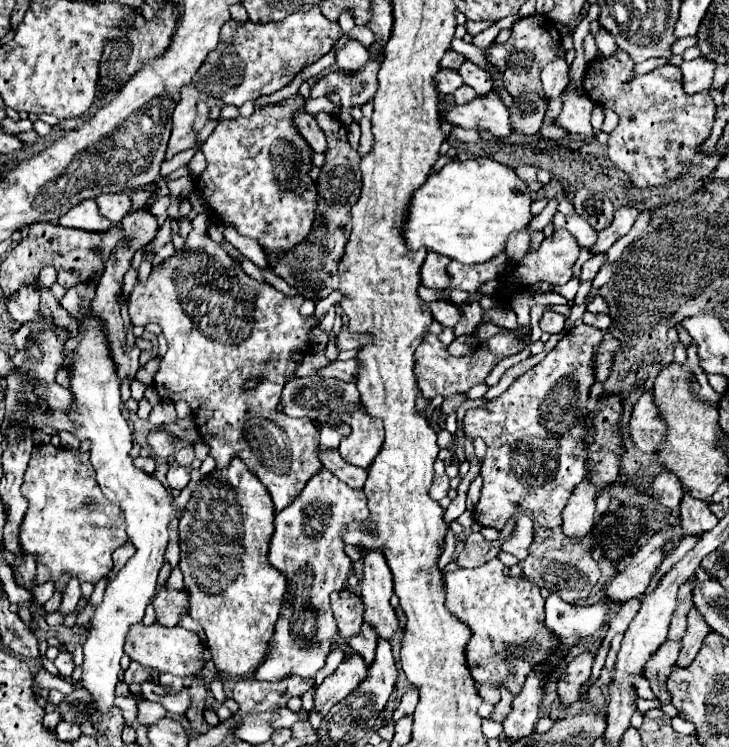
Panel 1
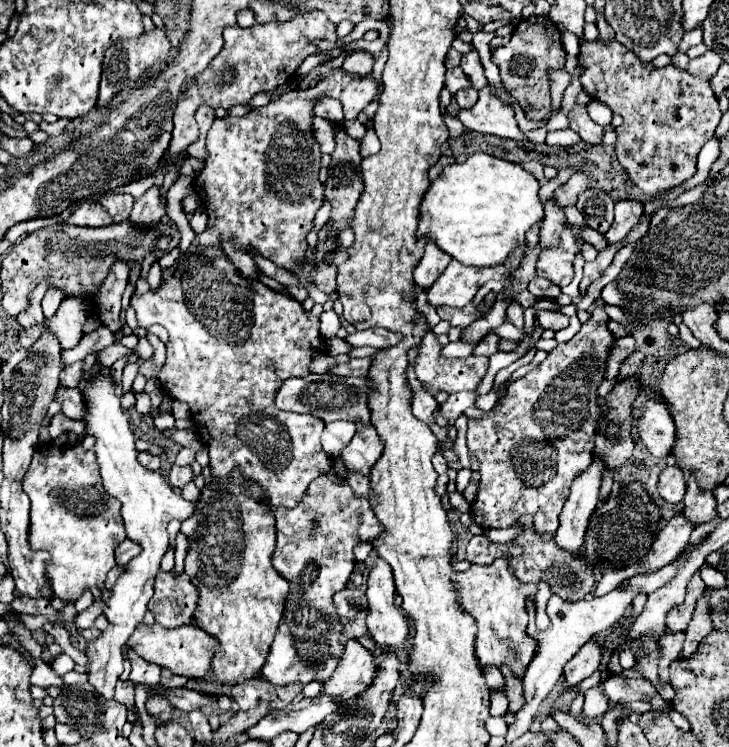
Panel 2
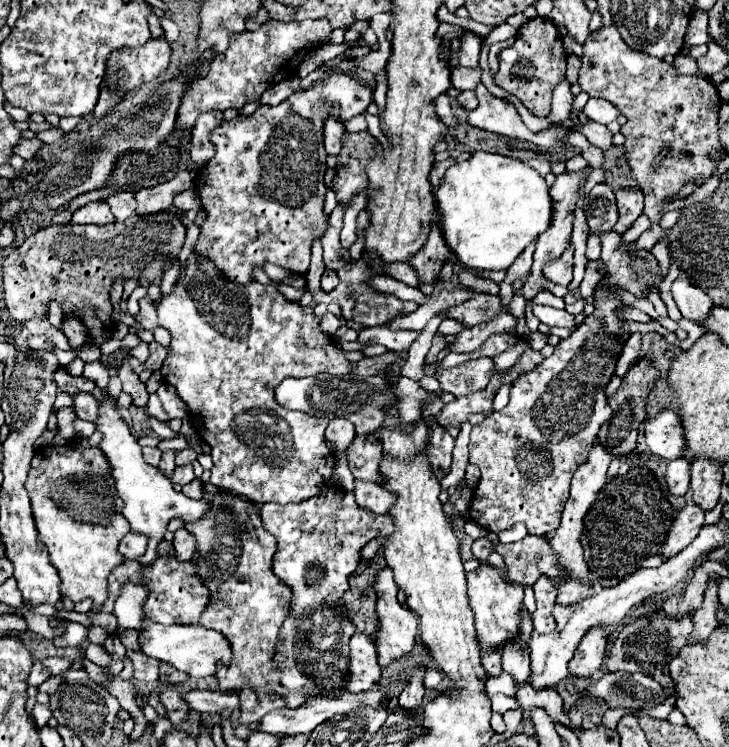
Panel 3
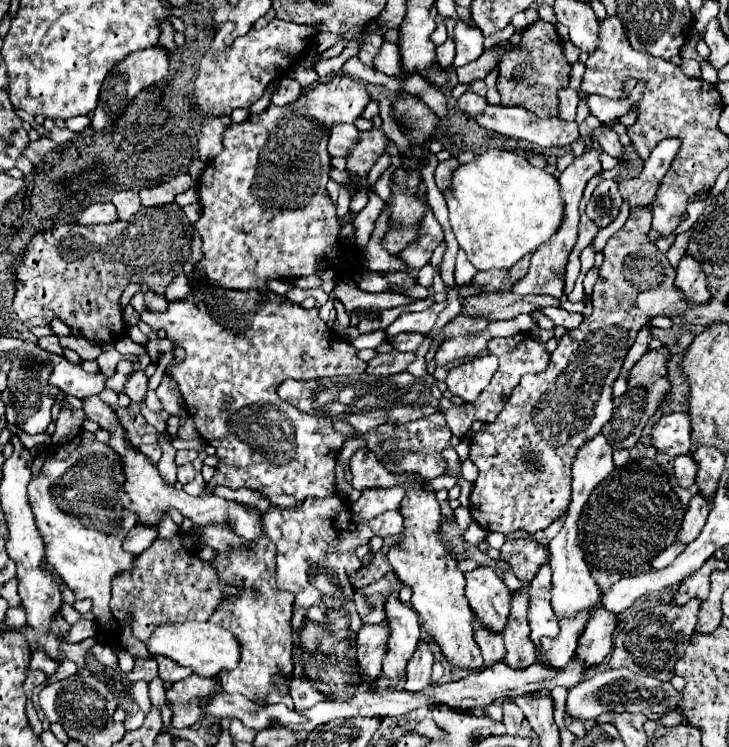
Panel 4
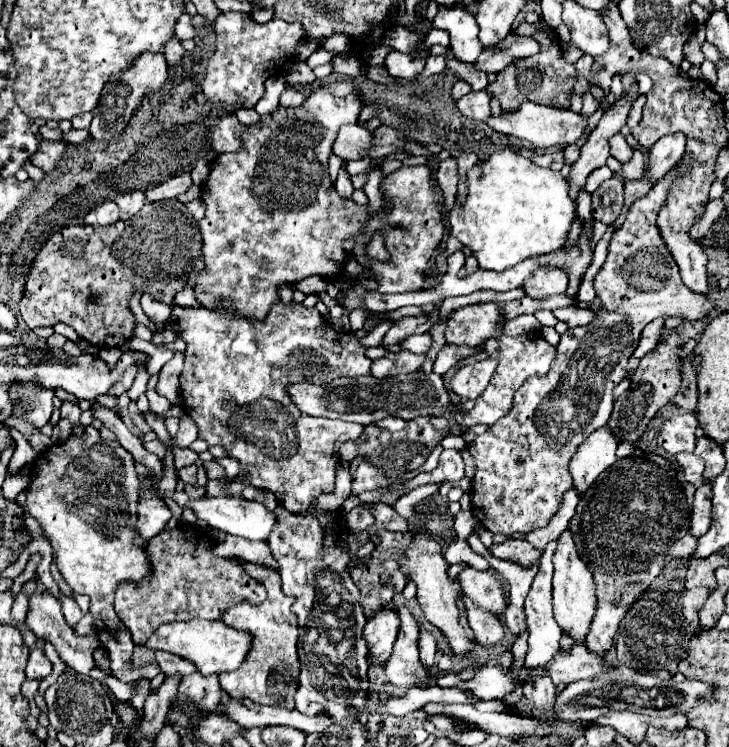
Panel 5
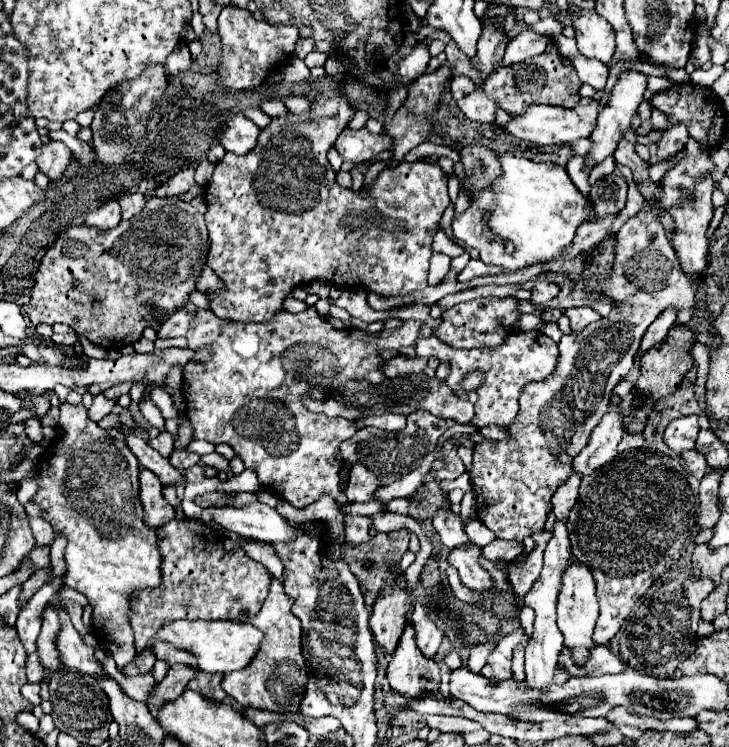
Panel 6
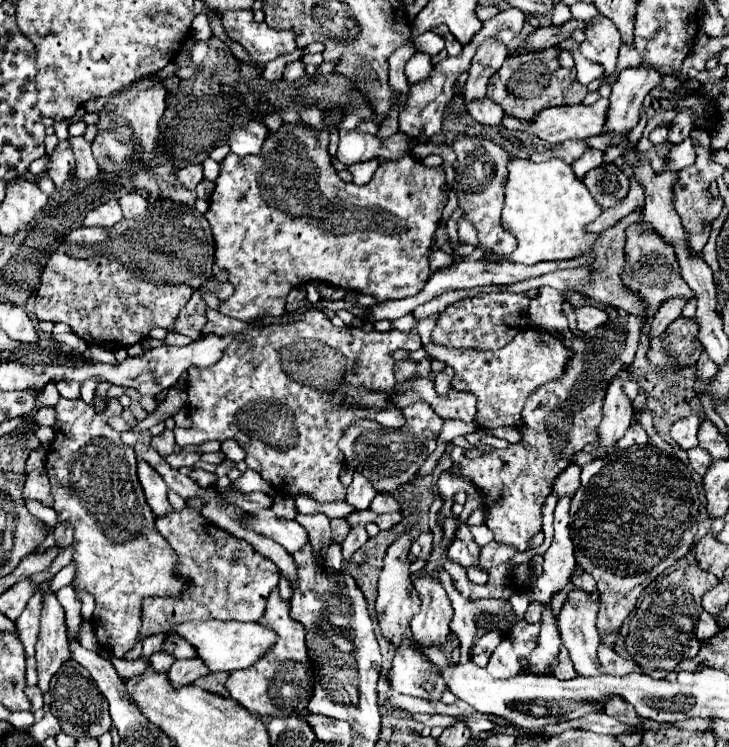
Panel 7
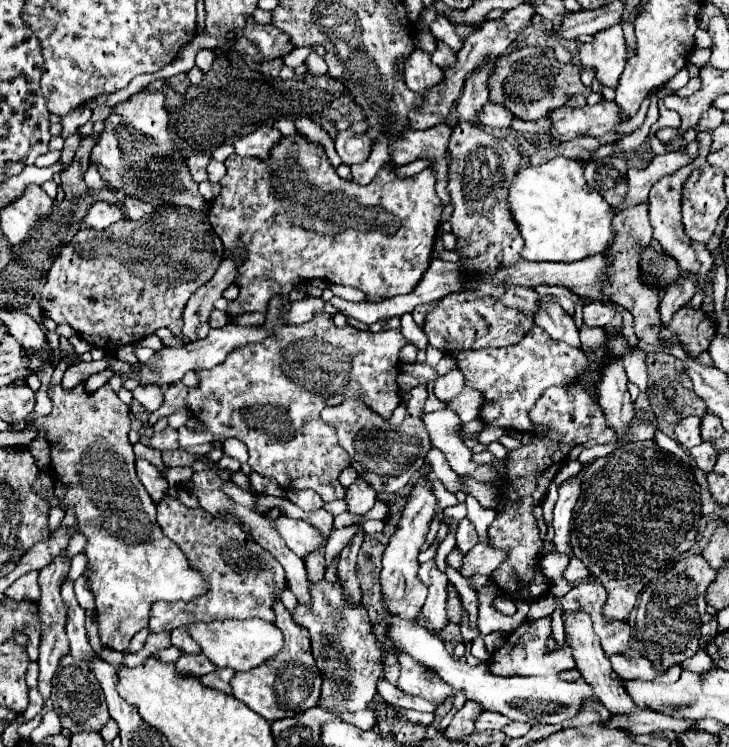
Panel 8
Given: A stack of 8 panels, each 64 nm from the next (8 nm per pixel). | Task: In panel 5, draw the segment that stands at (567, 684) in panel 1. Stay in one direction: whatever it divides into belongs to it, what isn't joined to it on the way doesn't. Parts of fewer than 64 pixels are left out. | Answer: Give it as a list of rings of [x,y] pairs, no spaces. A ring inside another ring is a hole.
[[[662,456],[622,458],[584,494],[570,528],[576,536],[576,548],[598,586],[596,614],[584,640],[590,652],[602,656],[612,648],[628,604],[664,572],[664,556],[678,538],[688,534],[688,512],[692,512],[692,506],[676,482],[676,468]],[[624,584],[644,584],[644,588],[632,588],[624,594],[624,604],[612,604],[612,596],[620,596]]]

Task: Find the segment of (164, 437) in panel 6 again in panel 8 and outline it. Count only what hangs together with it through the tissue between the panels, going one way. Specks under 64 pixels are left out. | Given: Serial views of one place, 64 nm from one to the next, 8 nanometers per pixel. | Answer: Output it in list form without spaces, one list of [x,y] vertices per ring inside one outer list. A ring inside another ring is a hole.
[[[166,428],[162,432],[154,432],[154,436],[150,438],[150,446],[166,452],[166,450],[176,450],[178,448],[178,432],[174,428]]]

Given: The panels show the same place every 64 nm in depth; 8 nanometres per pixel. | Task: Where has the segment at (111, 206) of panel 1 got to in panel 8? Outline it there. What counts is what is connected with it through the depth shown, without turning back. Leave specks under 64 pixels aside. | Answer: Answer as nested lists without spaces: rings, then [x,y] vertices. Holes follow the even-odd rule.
[[[130,196],[124,200],[124,208],[126,208],[126,216],[130,220],[140,220],[140,218],[150,215],[155,210],[150,203]]]

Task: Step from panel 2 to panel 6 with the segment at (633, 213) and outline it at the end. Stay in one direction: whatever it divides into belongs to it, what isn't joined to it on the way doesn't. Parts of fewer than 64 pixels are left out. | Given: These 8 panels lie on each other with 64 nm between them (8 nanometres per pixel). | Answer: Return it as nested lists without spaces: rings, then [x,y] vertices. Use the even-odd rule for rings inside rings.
[[[678,124],[676,128],[664,132],[662,138],[656,142],[658,162],[668,162],[670,158],[674,158],[680,150],[684,150],[686,142],[688,142],[688,130],[684,128],[684,124]]]

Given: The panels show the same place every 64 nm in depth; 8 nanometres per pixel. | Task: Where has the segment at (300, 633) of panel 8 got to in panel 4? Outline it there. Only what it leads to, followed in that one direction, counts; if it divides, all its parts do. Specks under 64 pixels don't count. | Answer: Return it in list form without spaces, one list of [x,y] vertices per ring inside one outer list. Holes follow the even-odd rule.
[[[200,526],[198,536],[200,544],[206,544],[216,552],[212,568],[216,568],[218,576],[228,576],[228,580],[238,588],[238,594],[234,598],[224,598],[208,618],[208,622],[226,628],[236,636],[236,640],[240,640],[238,666],[234,670],[224,670],[218,676],[222,690],[228,694],[238,692],[250,700],[268,700],[268,704],[280,702],[294,708],[286,682],[286,674],[292,672],[290,618],[294,596],[276,586],[276,546],[266,534],[260,534],[256,540],[244,540],[222,526]]]

